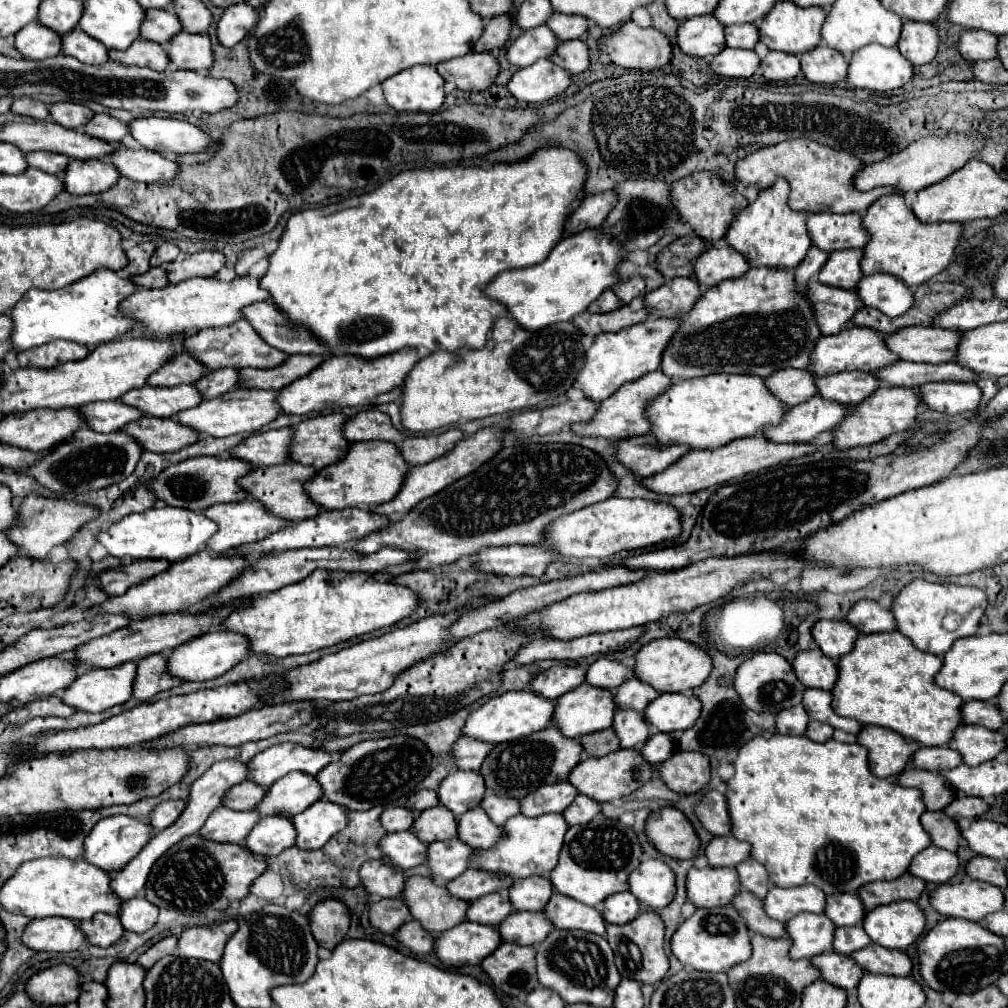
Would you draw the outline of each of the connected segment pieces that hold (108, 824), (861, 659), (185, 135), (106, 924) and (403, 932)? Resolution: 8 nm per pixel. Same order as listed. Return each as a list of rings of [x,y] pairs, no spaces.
[[[110,816],[110,818],[102,818],[92,832],[88,834],[84,846],[84,858],[102,868],[102,870],[110,870],[110,872],[118,872],[122,870],[140,850],[142,846],[146,846],[146,842],[150,842],[152,838],[152,826],[144,820],[138,818],[130,818],[130,816]]]
[[[898,630],[882,632],[882,634],[862,634],[856,640],[854,650],[838,660],[840,674],[838,674],[838,682],[832,690],[832,694],[834,694],[832,708],[838,716],[854,718],[862,724],[890,728],[890,730],[902,734],[904,738],[912,738],[912,740],[920,742],[922,746],[944,746],[950,742],[954,730],[962,724],[960,708],[962,708],[964,700],[958,694],[944,690],[934,682],[934,676],[938,674],[940,668],[942,668],[940,656],[918,650]]]
[[[136,118],[128,126],[142,146],[160,154],[196,154],[216,144],[208,132],[178,118]]]
[[[98,912],[98,914],[94,914],[94,918],[80,922],[80,928],[88,936],[90,944],[102,946],[102,948],[116,944],[122,938],[122,934],[126,932],[122,922],[118,922],[118,916],[110,916],[104,912]]]
[[[410,920],[406,922],[398,932],[396,938],[408,946],[414,954],[422,956],[422,954],[430,954],[434,950],[434,934],[424,930],[422,924],[418,920]]]

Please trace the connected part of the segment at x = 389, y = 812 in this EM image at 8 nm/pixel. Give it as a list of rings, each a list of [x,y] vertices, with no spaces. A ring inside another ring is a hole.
[[[392,806],[386,808],[382,812],[382,826],[388,832],[400,832],[400,830],[410,830],[414,824],[416,812],[408,810],[408,808],[400,808],[400,806]]]

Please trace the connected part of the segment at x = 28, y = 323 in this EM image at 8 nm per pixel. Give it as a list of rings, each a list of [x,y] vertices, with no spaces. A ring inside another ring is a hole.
[[[98,268],[90,276],[62,288],[62,290],[40,290],[30,288],[8,312],[12,318],[10,344],[14,352],[30,350],[34,346],[42,346],[52,340],[70,340],[84,346],[98,346],[102,342],[110,342],[120,334],[132,330],[136,324],[130,318],[124,318],[118,312],[118,304],[130,296],[136,286],[118,276],[114,270]]]

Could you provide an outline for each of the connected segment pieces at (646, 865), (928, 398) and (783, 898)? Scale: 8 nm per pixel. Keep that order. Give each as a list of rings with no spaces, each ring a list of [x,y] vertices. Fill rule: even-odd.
[[[644,860],[638,870],[630,874],[630,892],[650,908],[664,908],[674,900],[676,894],[676,878],[672,868],[662,860]]]
[[[928,382],[916,388],[926,408],[948,416],[974,412],[980,404],[982,392],[974,382]]]
[[[772,886],[764,898],[764,910],[770,918],[788,922],[800,912],[822,912],[826,908],[826,894],[818,886],[780,888]]]

